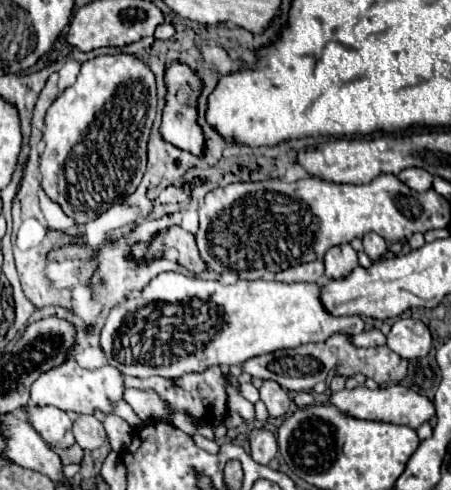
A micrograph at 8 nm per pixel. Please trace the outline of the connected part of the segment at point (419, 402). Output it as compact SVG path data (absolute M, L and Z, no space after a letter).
M399 384L385 386L379 390L369 390L367 386L357 386L355 390L341 390L329 398L329 404L341 412L353 416L353 418L359 418L359 420L377 420L377 422L401 424L401 426L411 426L413 430L435 416L435 406L429 398L413 392L411 388L399 386Z

